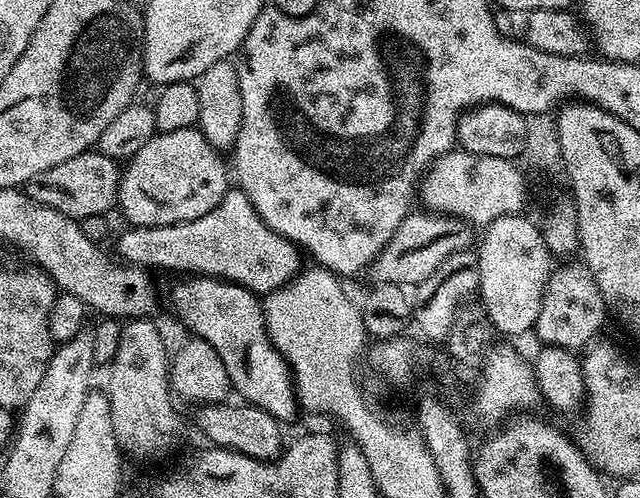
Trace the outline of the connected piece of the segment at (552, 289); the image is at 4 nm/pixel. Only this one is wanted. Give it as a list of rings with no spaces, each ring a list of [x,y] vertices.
[[[569,260],[558,265],[549,276],[535,335],[537,334],[538,343],[546,346],[558,346],[581,352],[600,335],[597,333],[605,322],[605,314],[607,318],[605,297],[603,292],[599,292],[595,276],[591,276],[589,269],[580,261]]]

